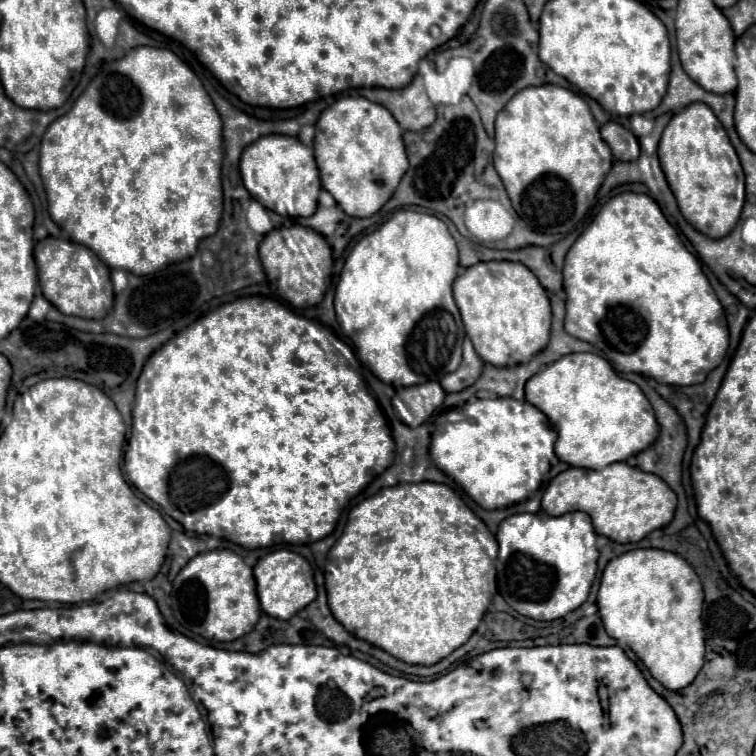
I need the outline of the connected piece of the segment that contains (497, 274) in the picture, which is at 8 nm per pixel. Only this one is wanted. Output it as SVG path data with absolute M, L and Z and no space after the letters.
M513 261L477 263L477 265L465 269L465 273L455 279L453 295L455 295L455 303L457 303L457 307L461 311L461 317L463 317L467 337L471 335L473 347L477 349L477 355L485 363L491 363L495 367L527 363L541 349L547 347L549 329L551 329L549 297L547 297L547 291L537 281L537 277L525 265L513 263Z

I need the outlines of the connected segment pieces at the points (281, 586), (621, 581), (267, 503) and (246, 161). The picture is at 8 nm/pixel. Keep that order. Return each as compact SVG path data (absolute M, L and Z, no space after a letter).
M277 549L261 557L253 567L253 575L257 583L257 597L259 597L261 609L275 619L291 619L297 611L307 607L317 595L313 569L309 561L303 555L293 553L289 549Z
M633 549L611 559L601 577L597 607L607 635L625 641L665 689L679 691L693 683L703 667L705 655L705 633L701 621L703 587L697 573L685 559L661 549Z
M255 295L243 297L233 303L225 303L215 311L207 313L173 339L169 339L163 347L159 347L149 361L145 363L135 391L135 407L133 407L133 427L131 439L125 451L125 471L129 481L153 503L157 503L169 517L179 521L187 531L199 535L213 535L227 541L233 541L245 549L273 547L273 545L310 544L329 535L335 529L343 509L349 501L378 475L381 475L393 461L394 440L391 437L389 423L375 401L369 395L361 375L351 369L345 361L346 349L351 349L330 329L320 323L295 315L291 309L281 305L279 301Z
M267 135L257 139L241 155L239 169L247 191L265 209L273 209L287 217L309 217L315 213L317 197L321 191L319 171L315 165L313 149L303 145L297 137Z

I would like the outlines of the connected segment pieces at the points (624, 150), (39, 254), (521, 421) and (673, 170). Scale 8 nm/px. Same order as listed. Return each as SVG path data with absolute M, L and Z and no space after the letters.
M611 121L611 123L603 125L601 127L601 137L611 147L613 157L617 161L635 161L640 155L638 139L635 139L635 135L619 123Z
M47 237L35 245L33 251L39 285L47 301L51 301L63 315L75 315L83 319L103 319L113 307L113 283L111 269L97 259L97 255L85 245L73 241Z
M513 397L475 399L461 407L448 409L435 419L429 455L433 463L453 477L477 505L483 509L501 509L525 501L539 489L543 475L551 469L551 461L556 458L555 439L557 431L551 427L549 419L527 401L521 403Z
M693 103L673 115L658 144L657 155L681 215L711 239L725 237L739 221L745 203L745 175L731 141L705 103Z

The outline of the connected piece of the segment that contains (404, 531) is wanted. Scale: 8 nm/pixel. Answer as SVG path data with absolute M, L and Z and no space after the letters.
M431 481L385 487L349 511L349 519L343 529L343 535L337 539L337 543L331 547L331 551L327 555L325 587L327 595L329 595L329 609L331 609L333 617L355 637L369 641L371 645L387 651L389 655L397 657L399 661L403 661L407 665L427 665L429 667L429 665L439 663L447 655L451 655L461 645L465 645L467 639L477 629L479 621L483 619L487 607L497 593L496 568L493 563L497 554L498 544L493 535L489 533L489 529L485 527L485 523L455 495L455 491L451 487L441 485L441 483L431 483Z

